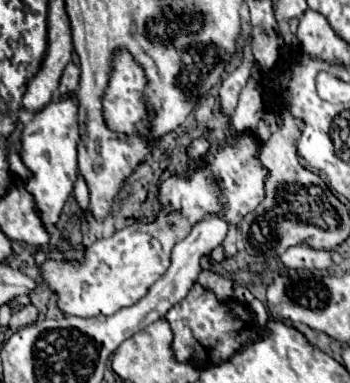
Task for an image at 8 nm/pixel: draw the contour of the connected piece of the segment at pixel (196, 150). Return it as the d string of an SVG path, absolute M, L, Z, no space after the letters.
M196 139L192 145L190 145L190 157L194 161L200 161L204 155L208 153L208 143L204 139Z

